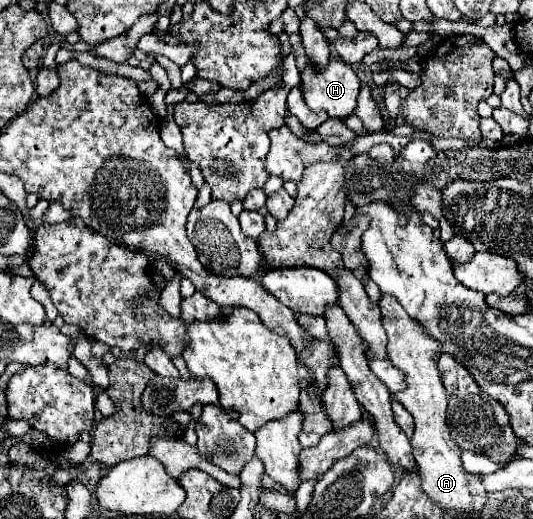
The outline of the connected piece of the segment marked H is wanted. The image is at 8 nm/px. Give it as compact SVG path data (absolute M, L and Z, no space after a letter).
M330 61L326 69L302 71L304 101L312 111L326 111L334 119L346 119L356 109L360 79L344 61Z

